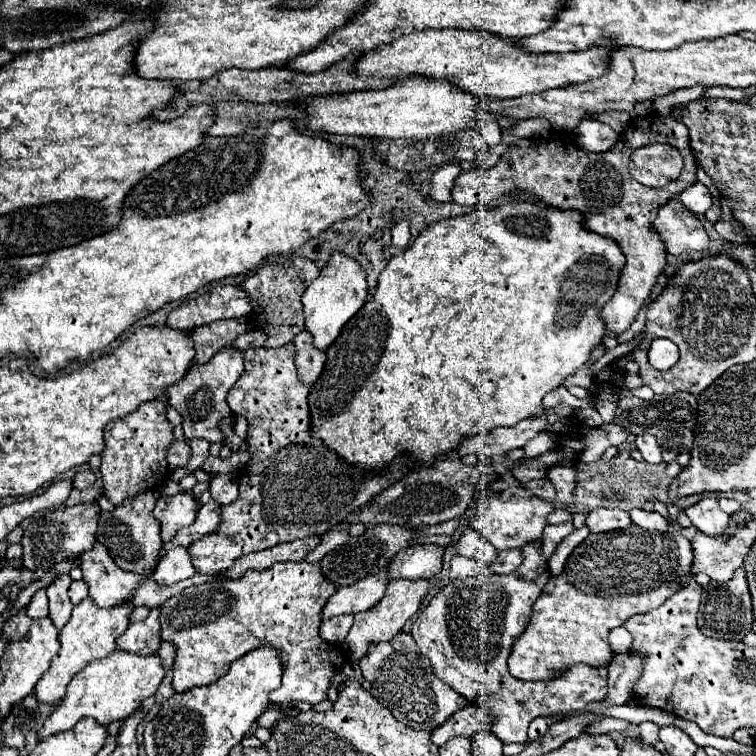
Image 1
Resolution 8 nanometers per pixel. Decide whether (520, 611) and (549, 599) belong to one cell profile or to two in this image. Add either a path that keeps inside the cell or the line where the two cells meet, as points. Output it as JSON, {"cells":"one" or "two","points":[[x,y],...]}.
{"cells":"two","points":[[553,573],[548,582],[546,582],[540,597],[534,602],[529,624],[524,632],[516,638],[507,664]]}

